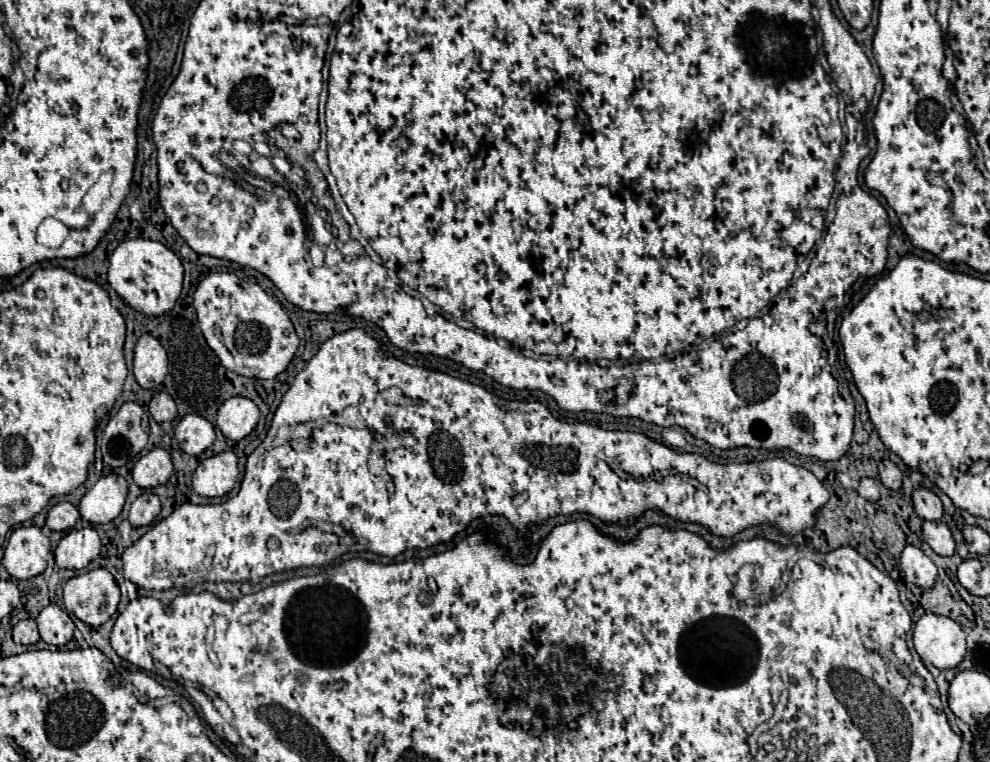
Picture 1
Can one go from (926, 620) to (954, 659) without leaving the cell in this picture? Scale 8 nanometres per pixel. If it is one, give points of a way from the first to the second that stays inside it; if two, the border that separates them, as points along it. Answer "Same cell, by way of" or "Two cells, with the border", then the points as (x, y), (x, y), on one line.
Same cell, by way of (943, 637)

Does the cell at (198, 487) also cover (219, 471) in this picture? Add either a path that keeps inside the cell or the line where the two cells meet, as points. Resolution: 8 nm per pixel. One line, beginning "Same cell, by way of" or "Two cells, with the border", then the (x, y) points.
Same cell, by way of (208, 475)

